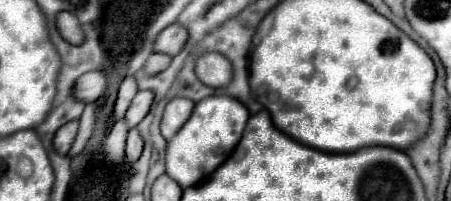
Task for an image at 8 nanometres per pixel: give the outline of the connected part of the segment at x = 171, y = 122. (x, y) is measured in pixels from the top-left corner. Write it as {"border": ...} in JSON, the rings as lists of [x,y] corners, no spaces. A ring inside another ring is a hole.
{"border":[[[173,99],[167,103],[165,113],[163,113],[163,121],[161,121],[161,135],[169,141],[179,129],[181,125],[189,119],[191,111],[193,111],[195,103],[191,99]]]}

